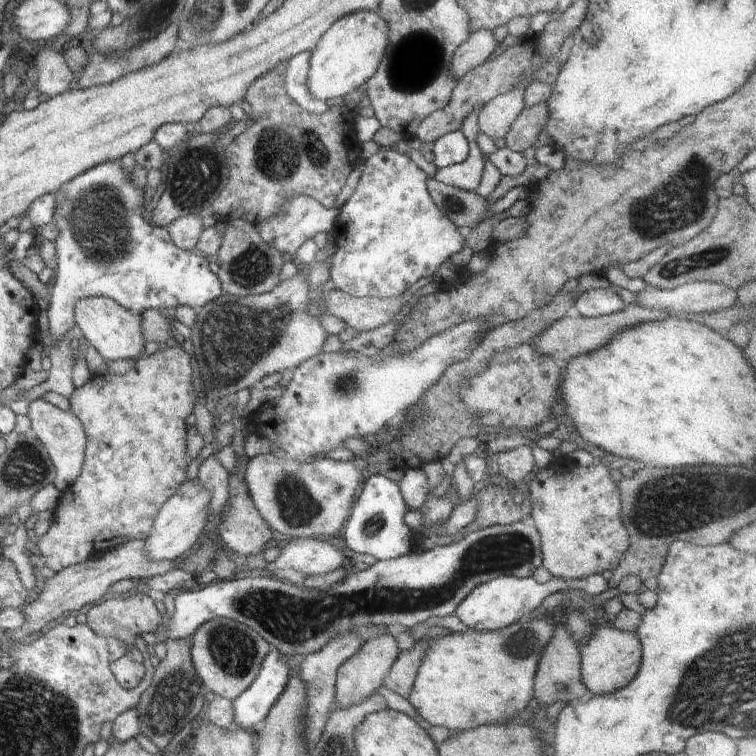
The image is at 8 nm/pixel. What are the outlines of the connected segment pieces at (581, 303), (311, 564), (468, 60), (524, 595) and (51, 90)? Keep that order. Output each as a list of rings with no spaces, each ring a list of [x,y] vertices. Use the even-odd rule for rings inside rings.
[[[612,288],[592,289],[576,299],[574,310],[584,317],[599,317],[602,314],[618,313],[625,303]]]
[[[292,539],[281,548],[278,568],[307,575],[322,575],[344,566],[345,554],[327,540]]]
[[[486,30],[474,31],[456,50],[449,72],[460,81],[470,70],[487,62],[500,48],[500,34]]]
[[[502,576],[488,580],[474,590],[458,604],[455,615],[466,626],[476,630],[498,631],[516,623],[522,616],[532,614],[550,595],[548,582],[539,583],[532,577],[515,578],[514,576]]]
[[[41,47],[35,58],[36,86],[40,94],[52,98],[75,87],[77,74],[73,73],[63,55],[51,47]]]

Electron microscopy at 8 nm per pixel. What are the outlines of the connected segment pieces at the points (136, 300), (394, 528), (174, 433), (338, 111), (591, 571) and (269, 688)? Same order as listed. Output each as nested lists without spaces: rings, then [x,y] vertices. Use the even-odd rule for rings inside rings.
[[[120,161],[98,164],[68,183],[66,200],[54,214],[52,222],[60,230],[56,244],[57,268],[50,284],[48,301],[48,320],[52,343],[43,344],[43,351],[49,352],[64,334],[72,333],[72,313],[78,300],[94,296],[106,296],[118,302],[132,314],[143,314],[148,310],[168,310],[178,304],[191,308],[204,307],[223,294],[222,284],[217,274],[209,267],[209,261],[196,251],[184,251],[172,244],[167,237],[167,229],[152,226],[144,220],[142,203],[149,198],[149,192],[142,192],[130,174],[132,170],[120,166]]]
[[[379,473],[366,476],[365,481],[366,484],[356,504],[353,504],[340,535],[344,544],[358,553],[360,558],[371,555],[377,560],[393,560],[411,553],[412,546],[415,545],[415,533],[404,522],[404,516],[409,509],[400,494],[398,483]]]
[[[173,344],[161,347],[158,352],[150,356],[142,356],[134,367],[123,375],[116,375],[109,371],[102,376],[92,375],[86,384],[74,389],[74,392],[69,397],[70,411],[78,418],[86,434],[85,460],[80,476],[74,480],[74,484],[64,491],[58,499],[58,505],[53,509],[54,514],[51,516],[50,528],[39,538],[40,541],[37,545],[32,548],[41,564],[58,573],[67,567],[88,561],[95,555],[104,554],[112,547],[129,541],[146,540],[148,538],[155,522],[156,514],[162,508],[162,504],[176,494],[178,488],[187,481],[186,468],[191,459],[186,454],[188,429],[186,418],[192,413],[194,406],[198,402],[197,399],[200,398],[194,391],[196,384],[194,385],[193,377],[196,376],[194,359],[182,347]]]
[[[284,61],[250,84],[243,103],[248,112],[248,120],[230,129],[233,135],[230,144],[226,146],[228,183],[220,192],[216,206],[212,207],[216,212],[220,212],[221,216],[226,216],[226,220],[242,218],[257,227],[268,218],[282,216],[284,204],[296,196],[306,196],[318,204],[324,204],[326,208],[332,208],[334,198],[338,197],[338,192],[340,193],[346,183],[348,172],[354,169],[360,150],[353,136],[354,115],[341,103],[329,107],[323,114],[310,113],[301,108],[287,96],[286,70],[287,62]]]
[[[566,456],[554,459],[546,468],[537,471],[534,480],[530,481],[527,498],[530,498],[531,523],[537,529],[538,542],[541,544],[541,567],[552,576],[566,580],[603,575],[606,570],[613,572],[617,569],[628,547],[629,537],[620,518],[620,510],[623,509],[621,485],[612,482],[610,466],[601,461],[591,467],[582,467]]]
[[[273,649],[264,656],[260,671],[250,687],[232,701],[238,728],[254,733],[267,718],[290,682],[291,668],[287,660]]]

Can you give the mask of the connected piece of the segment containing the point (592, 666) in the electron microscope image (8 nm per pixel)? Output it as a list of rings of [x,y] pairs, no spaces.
[[[598,628],[586,639],[580,648],[582,684],[592,694],[612,694],[622,690],[634,680],[642,664],[642,642],[636,631],[618,630],[618,628]]]

